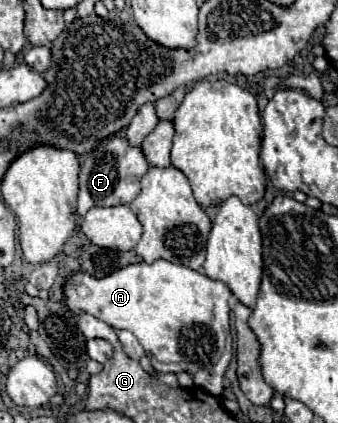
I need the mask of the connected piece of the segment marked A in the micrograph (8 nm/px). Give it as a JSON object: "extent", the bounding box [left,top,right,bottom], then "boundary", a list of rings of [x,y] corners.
{"extent":[64,259,233,395],"boundary":[[[158,259],[152,265],[148,263],[136,263],[128,265],[124,269],[118,269],[104,279],[96,279],[84,271],[72,275],[72,279],[64,287],[66,293],[66,305],[72,311],[84,311],[100,321],[112,325],[114,329],[128,329],[132,331],[140,345],[144,347],[151,358],[152,366],[156,371],[163,373],[179,373],[188,371],[194,379],[194,383],[202,389],[206,389],[212,395],[220,395],[224,389],[224,373],[230,363],[233,350],[230,334],[230,307],[228,299],[232,291],[226,283],[214,281],[206,277],[200,271],[194,271],[190,267],[170,263],[166,259]]]}

